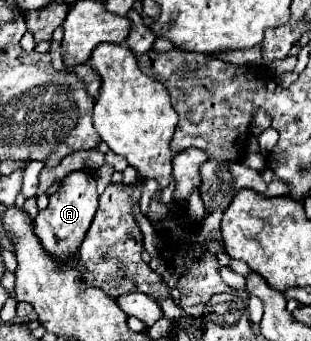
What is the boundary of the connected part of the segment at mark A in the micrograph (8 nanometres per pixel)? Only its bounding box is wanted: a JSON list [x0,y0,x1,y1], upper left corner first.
[34,171,98,261]

